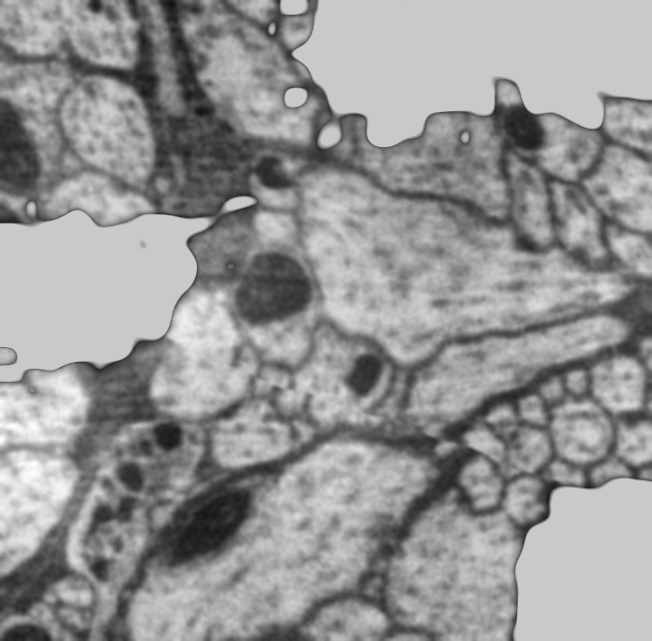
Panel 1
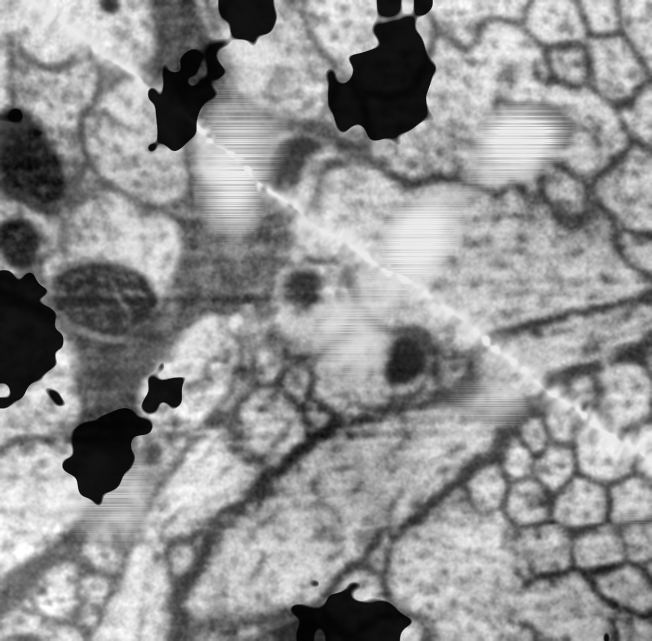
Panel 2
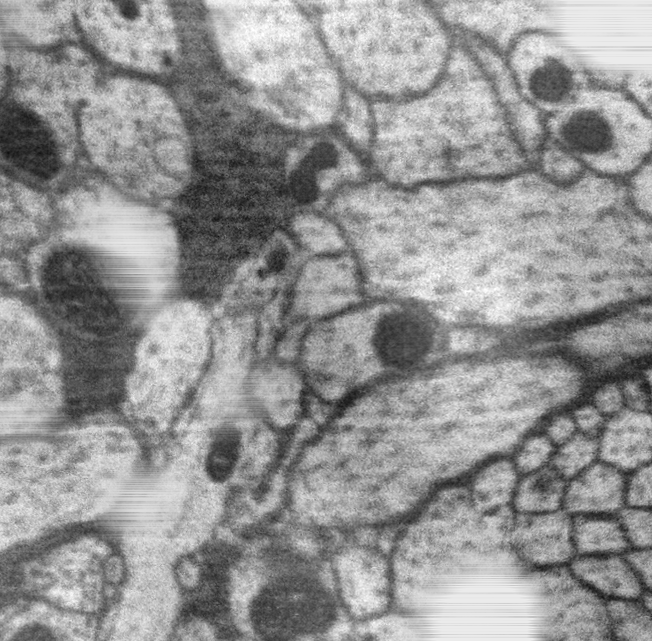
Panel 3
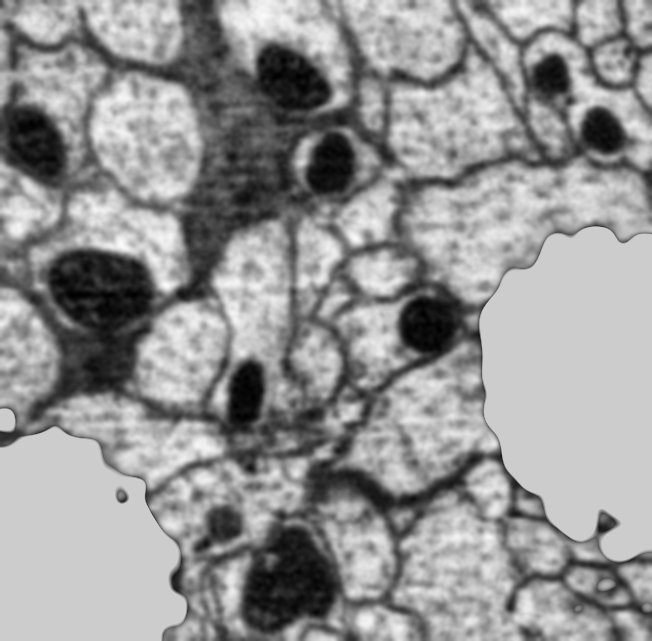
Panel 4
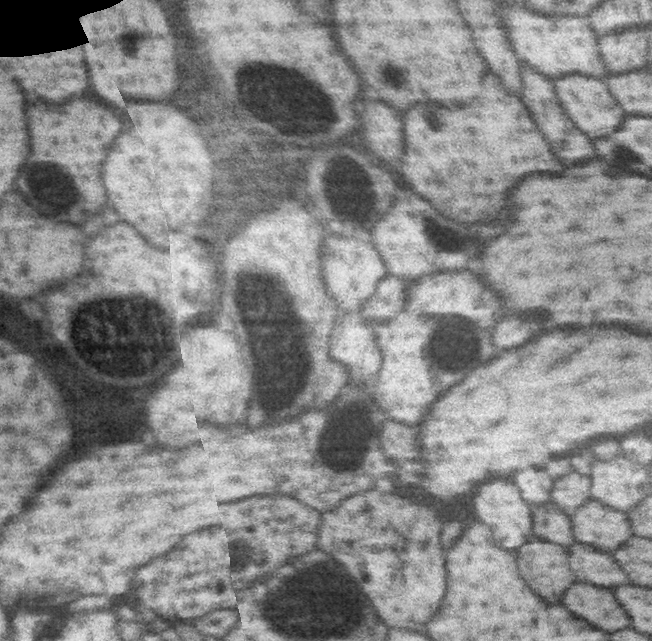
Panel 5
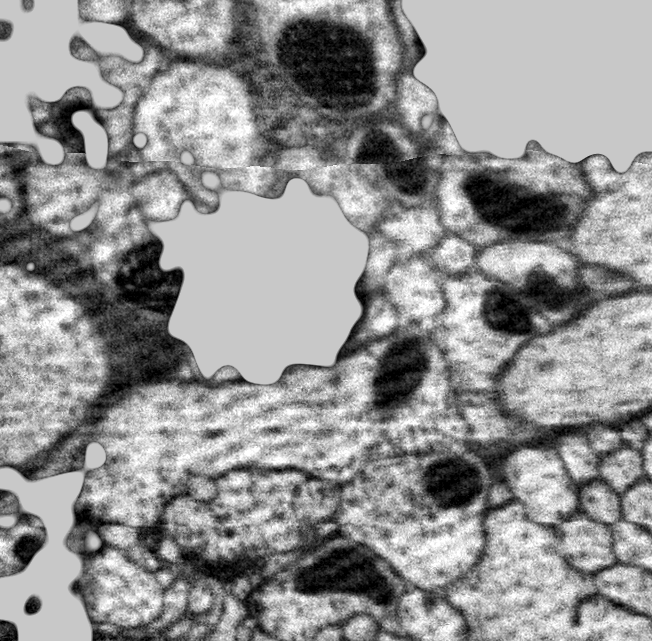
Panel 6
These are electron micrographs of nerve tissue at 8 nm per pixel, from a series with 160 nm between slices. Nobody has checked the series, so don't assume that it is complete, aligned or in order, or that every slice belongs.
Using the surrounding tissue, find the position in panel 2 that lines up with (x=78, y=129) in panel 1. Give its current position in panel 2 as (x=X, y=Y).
(x=94, y=144)

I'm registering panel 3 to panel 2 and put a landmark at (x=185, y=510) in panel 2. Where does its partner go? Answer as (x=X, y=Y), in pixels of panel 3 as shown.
(x=179, y=504)

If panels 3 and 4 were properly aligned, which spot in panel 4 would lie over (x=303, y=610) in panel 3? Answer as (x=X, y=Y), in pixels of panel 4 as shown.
(x=297, y=606)

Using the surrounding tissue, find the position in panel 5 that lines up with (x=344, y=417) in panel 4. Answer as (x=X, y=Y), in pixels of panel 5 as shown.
(x=365, y=452)

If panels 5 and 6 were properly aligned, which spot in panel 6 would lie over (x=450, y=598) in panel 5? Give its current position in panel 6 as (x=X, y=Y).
(x=473, y=569)

